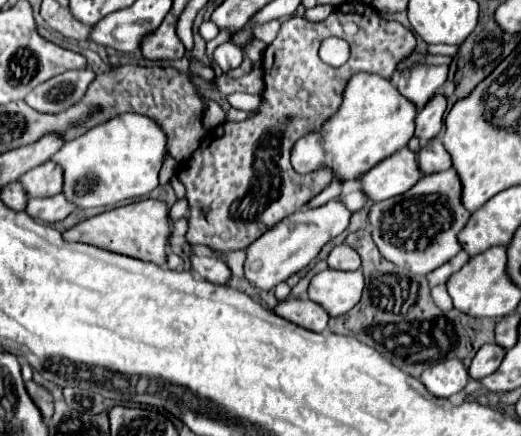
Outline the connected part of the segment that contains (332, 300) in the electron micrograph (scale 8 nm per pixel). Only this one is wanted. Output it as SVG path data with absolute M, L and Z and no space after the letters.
M324 270L318 272L308 286L308 298L320 304L330 316L346 314L358 304L364 288L364 276L360 270Z

